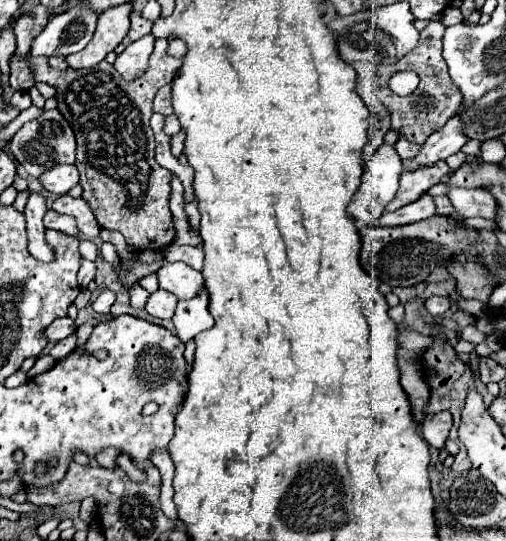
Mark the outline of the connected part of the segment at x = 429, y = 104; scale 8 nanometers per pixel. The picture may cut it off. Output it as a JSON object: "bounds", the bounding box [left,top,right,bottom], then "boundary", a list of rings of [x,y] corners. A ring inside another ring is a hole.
{"bounds":[377,23,463,143],"boundary":[[[429,23],[423,31],[421,31],[421,39],[417,43],[417,47],[407,53],[403,59],[399,59],[393,65],[381,65],[379,67],[379,91],[377,91],[377,99],[391,111],[391,119],[401,119],[401,133],[411,141],[411,143],[423,143],[431,133],[435,133],[437,129],[441,129],[447,119],[451,117],[451,113],[455,113],[463,101],[463,95],[459,91],[459,87],[451,81],[449,73],[447,73],[447,63],[443,61],[441,55],[441,39],[443,39],[443,23]],[[395,71],[415,71],[419,75],[419,87],[407,95],[407,97],[399,97],[395,95],[389,87],[387,81]]]}

